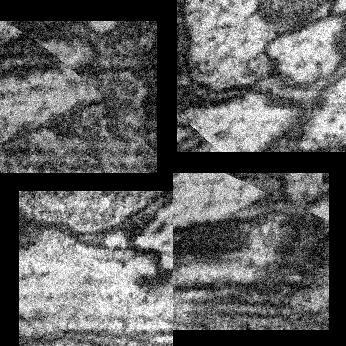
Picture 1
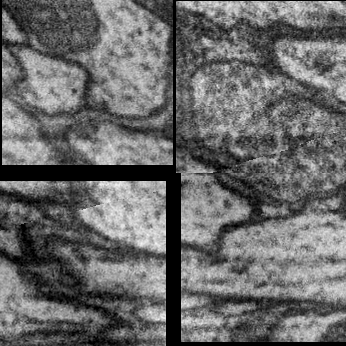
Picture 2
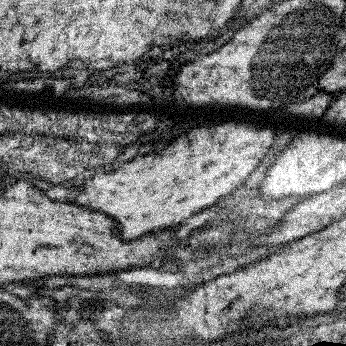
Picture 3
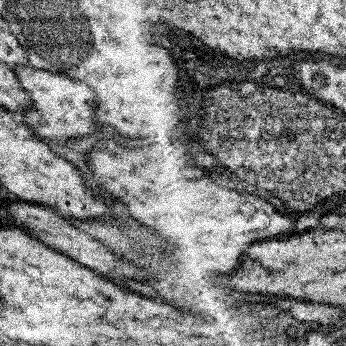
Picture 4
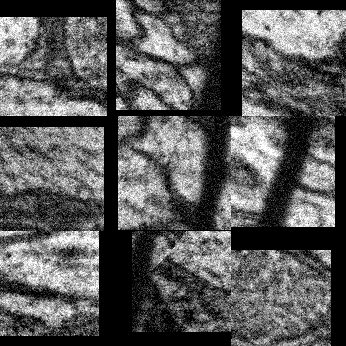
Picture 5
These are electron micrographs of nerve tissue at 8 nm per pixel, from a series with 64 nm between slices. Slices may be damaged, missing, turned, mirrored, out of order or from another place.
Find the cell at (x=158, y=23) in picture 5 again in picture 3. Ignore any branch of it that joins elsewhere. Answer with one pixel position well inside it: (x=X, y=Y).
(x=344, y=72)

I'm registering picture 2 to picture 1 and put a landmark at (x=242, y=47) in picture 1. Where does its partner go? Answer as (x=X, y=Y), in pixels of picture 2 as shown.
(x=103, y=68)

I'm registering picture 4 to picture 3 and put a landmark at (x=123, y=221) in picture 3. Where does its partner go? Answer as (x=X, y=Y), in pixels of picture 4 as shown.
(x=228, y=248)

